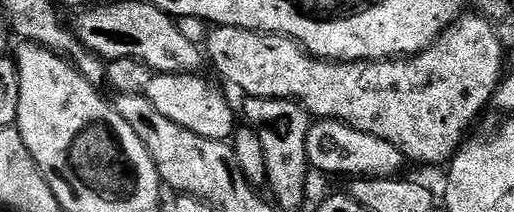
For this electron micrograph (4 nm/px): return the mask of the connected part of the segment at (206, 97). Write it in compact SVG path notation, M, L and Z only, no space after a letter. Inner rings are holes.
M163 72L151 75L145 95L168 118L168 122L176 122L176 126L184 126L192 130L200 138L229 141L236 131L234 112L222 92L217 92L212 85L198 74L189 72Z

